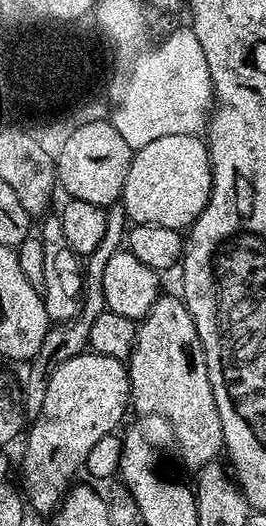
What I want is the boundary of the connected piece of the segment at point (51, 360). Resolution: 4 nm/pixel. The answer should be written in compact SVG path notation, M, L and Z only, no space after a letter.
M121 203L111 204L106 208L106 225L104 226L104 238L100 238L100 246L92 255L85 257L84 275L82 278L82 308L72 318L63 324L51 323L49 330L44 334L44 342L40 350L29 361L30 373L26 376L26 389L20 392L20 400L24 405L27 417L33 418L38 415L40 406L44 406L44 393L48 391L48 378L56 374L56 366L68 362L68 358L76 358L81 352L87 351L88 334L92 331L92 322L100 318L100 314L107 311L106 299L104 298L104 266L108 266L108 258L112 254L123 251L128 240L128 217Z

